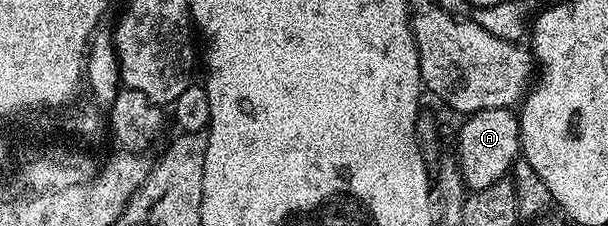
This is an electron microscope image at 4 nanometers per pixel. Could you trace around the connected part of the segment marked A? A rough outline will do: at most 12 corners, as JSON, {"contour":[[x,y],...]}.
{"contour":[[509,107],[463,119],[456,165],[469,191],[490,188],[520,152]]}

